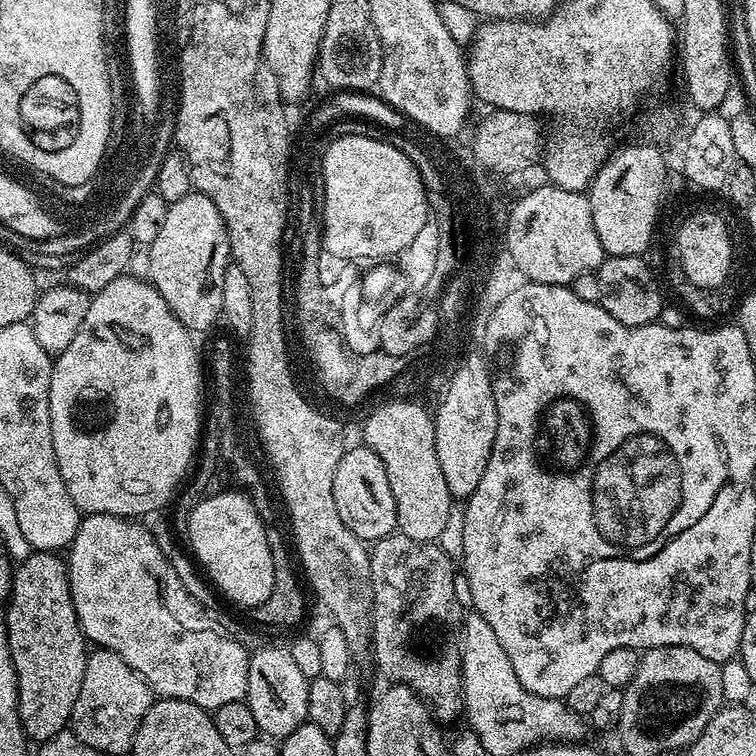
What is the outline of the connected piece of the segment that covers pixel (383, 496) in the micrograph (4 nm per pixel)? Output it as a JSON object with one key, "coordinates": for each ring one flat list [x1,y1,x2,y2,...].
{"coordinates":[[367,446,359,447,349,447,338,462,338,470,334,470,334,506,338,506,338,518,342,518,357,541,375,542,397,531,394,490,390,490,382,458]]}

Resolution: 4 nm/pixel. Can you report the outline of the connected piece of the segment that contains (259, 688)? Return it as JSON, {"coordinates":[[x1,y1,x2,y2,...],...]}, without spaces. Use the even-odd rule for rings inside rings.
{"coordinates":[[287,647,260,648,253,651,248,658,248,694,246,702,250,706,250,714,254,714,257,729,265,737,283,738,298,730,298,726,306,723,306,694,308,679,302,675,294,658,290,658]]}

